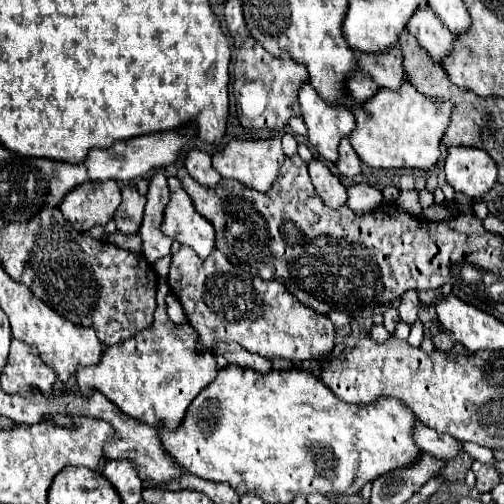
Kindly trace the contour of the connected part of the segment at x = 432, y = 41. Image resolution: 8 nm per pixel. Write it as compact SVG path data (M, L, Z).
M428 4L412 14L410 24L406 28L410 30L410 34L416 36L420 46L428 50L434 62L440 62L452 48L450 30L442 26L442 20L438 18L438 14L434 14L434 10L430 10Z

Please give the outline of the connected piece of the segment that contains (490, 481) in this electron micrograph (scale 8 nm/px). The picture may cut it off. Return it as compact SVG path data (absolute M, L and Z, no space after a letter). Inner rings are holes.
M474 462L472 464L472 470L476 474L476 490L478 492L492 490L494 484L498 482L498 478L500 478L500 472L494 466L484 464L484 462Z

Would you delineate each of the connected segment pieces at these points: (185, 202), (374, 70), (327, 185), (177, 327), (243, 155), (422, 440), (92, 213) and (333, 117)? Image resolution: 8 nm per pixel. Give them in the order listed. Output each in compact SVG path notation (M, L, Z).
M168 178L168 186L170 202L164 210L162 234L180 242L182 246L190 246L200 258L206 258L214 250L212 224L196 212L178 178Z
M392 46L382 54L362 54L358 50L352 50L352 52L356 56L358 68L370 74L370 78L374 78L378 86L396 90L406 80L402 72L402 52L398 50L398 46Z
M318 158L310 160L308 170L310 170L310 178L312 178L314 188L320 194L320 198L326 202L326 206L340 208L348 196L346 196L344 184L338 180L338 176L334 176L330 172L330 168Z
M159 278L154 322L126 342L108 346L102 352L98 366L78 366L78 374L74 376L82 394L98 390L124 414L138 418L138 422L146 422L148 426L164 422L166 426L176 428L196 394L216 378L218 368L212 352L198 350L198 332L188 322L174 324L168 318L164 304L168 292L167 279Z
M280 136L266 138L266 140L242 140L242 138L232 138L220 152L212 154L212 166L218 170L222 178L234 178L242 182L248 188L254 190L270 190L272 182L278 176L278 170L284 162L284 152L280 146Z
M414 422L414 426L412 426L412 438L414 438L414 442L416 442L416 446L420 450L426 450L432 456L444 458L444 460L450 460L460 450L460 442L456 438L438 434L436 430L430 430L430 428L426 428L420 422Z
M116 180L84 182L66 194L60 210L78 232L88 232L94 226L106 226L120 206L120 186Z
M304 82L304 86L300 86L298 102L302 118L308 126L308 142L324 160L336 162L340 138L348 136L356 128L352 110L342 104L330 106L314 90L314 86L310 86L310 82Z

